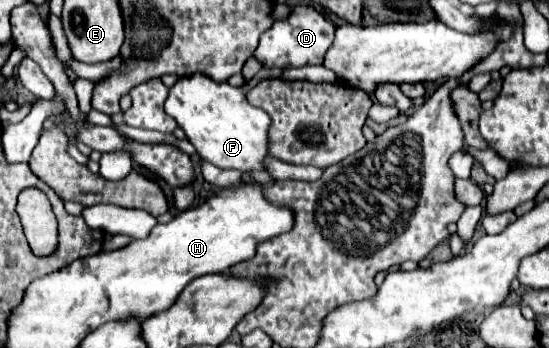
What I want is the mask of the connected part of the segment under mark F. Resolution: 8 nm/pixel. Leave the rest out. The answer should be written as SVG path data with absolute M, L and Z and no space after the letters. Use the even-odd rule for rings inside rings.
M203 74L179 80L165 100L165 112L177 120L185 130L187 140L195 146L197 154L219 168L233 168L243 174L265 170L263 160L269 156L269 128L271 118L261 108L249 106L243 100L245 90L229 82L215 82Z

